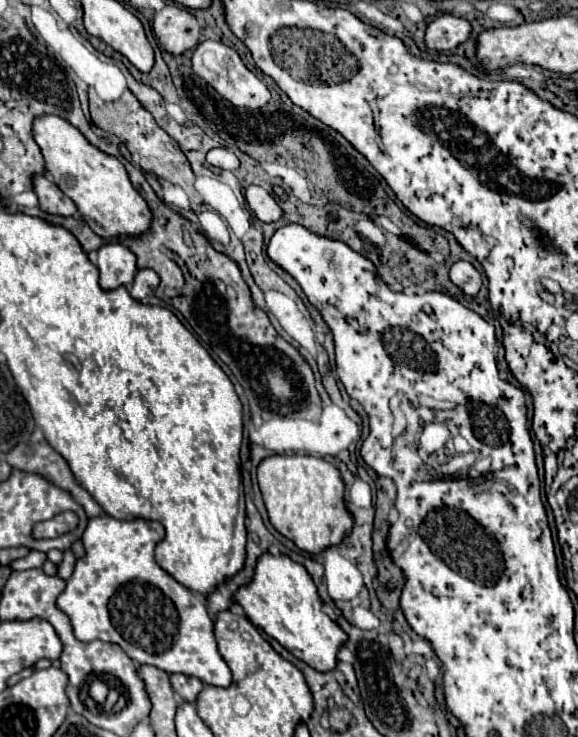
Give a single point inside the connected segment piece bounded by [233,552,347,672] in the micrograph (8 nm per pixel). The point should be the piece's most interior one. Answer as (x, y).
(294, 618)

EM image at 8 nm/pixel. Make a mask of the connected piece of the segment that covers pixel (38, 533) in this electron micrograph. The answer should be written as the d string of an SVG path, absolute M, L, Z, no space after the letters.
M61 512L54 518L34 526L32 537L35 539L50 539L70 532L77 526L77 516L73 512Z

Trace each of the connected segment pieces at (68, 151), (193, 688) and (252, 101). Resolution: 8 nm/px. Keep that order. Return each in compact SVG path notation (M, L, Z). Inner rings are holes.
M41 114L33 122L33 138L45 158L45 172L69 196L81 218L101 238L137 236L151 226L151 210L143 196L131 186L125 166L99 148L95 148L71 122L55 114Z
M171 674L171 686L173 690L187 702L195 702L197 700L197 694L201 692L203 688L203 682L199 678L193 678L193 676L185 676L185 674Z
M215 40L199 42L191 54L191 70L195 76L199 76L207 84L211 84L233 106L263 106L271 98L267 86L251 70L247 70L247 66L241 62L239 54L233 48L225 46L223 42L215 42Z

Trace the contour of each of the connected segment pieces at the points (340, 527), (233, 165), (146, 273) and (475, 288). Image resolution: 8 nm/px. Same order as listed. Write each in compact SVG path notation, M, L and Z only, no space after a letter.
M281 454L281 456L263 458L257 466L257 482L259 482L259 490L263 494L271 524L283 536L293 540L297 544L297 548L301 548L309 554L319 554L321 550L325 550L333 544L335 546L341 544L343 536L353 528L353 518L343 506L343 488L345 488L345 484L341 480L341 474L333 464L329 464L323 458L299 456L299 454L291 454L291 456Z
M213 148L207 154L207 162L219 170L237 170L239 168L239 158L227 148Z
M143 268L135 274L133 286L131 286L131 296L135 300L145 300L157 286L159 286L159 276L151 268Z
M459 260L451 266L451 272L449 272L449 278L451 282L463 290L463 294L467 296L477 296L477 292L481 290L481 274L473 268L473 264L465 262L465 260Z

